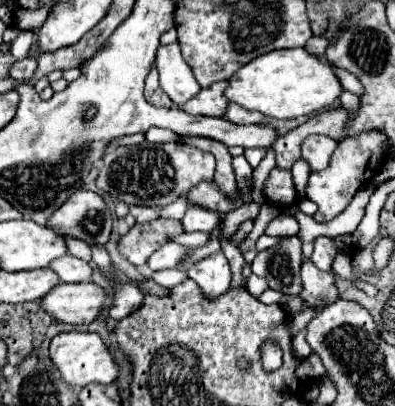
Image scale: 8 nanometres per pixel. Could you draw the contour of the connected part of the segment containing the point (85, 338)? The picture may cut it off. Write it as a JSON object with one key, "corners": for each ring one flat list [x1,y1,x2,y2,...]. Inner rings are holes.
{"corners":[[60,332,50,342,50,358,62,372,62,378,66,378,66,382,76,390,90,382,110,384,118,378,118,364,98,332]]}

